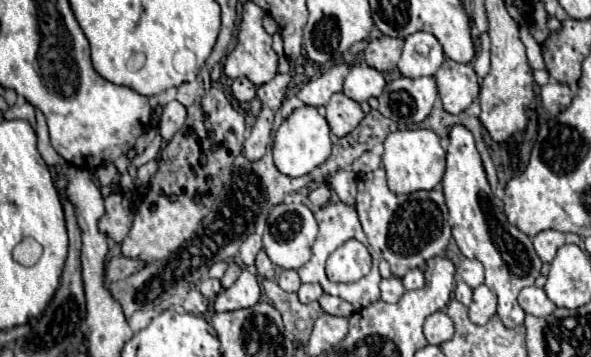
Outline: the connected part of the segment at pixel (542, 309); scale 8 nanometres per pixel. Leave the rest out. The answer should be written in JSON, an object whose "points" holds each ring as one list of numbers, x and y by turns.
{"points":[[528,286,524,288,520,294,518,294,518,304,522,306,522,310,526,314,532,314,532,316,538,316,538,318,544,318,548,314,554,312,556,304,548,300,546,292,538,286]]}

